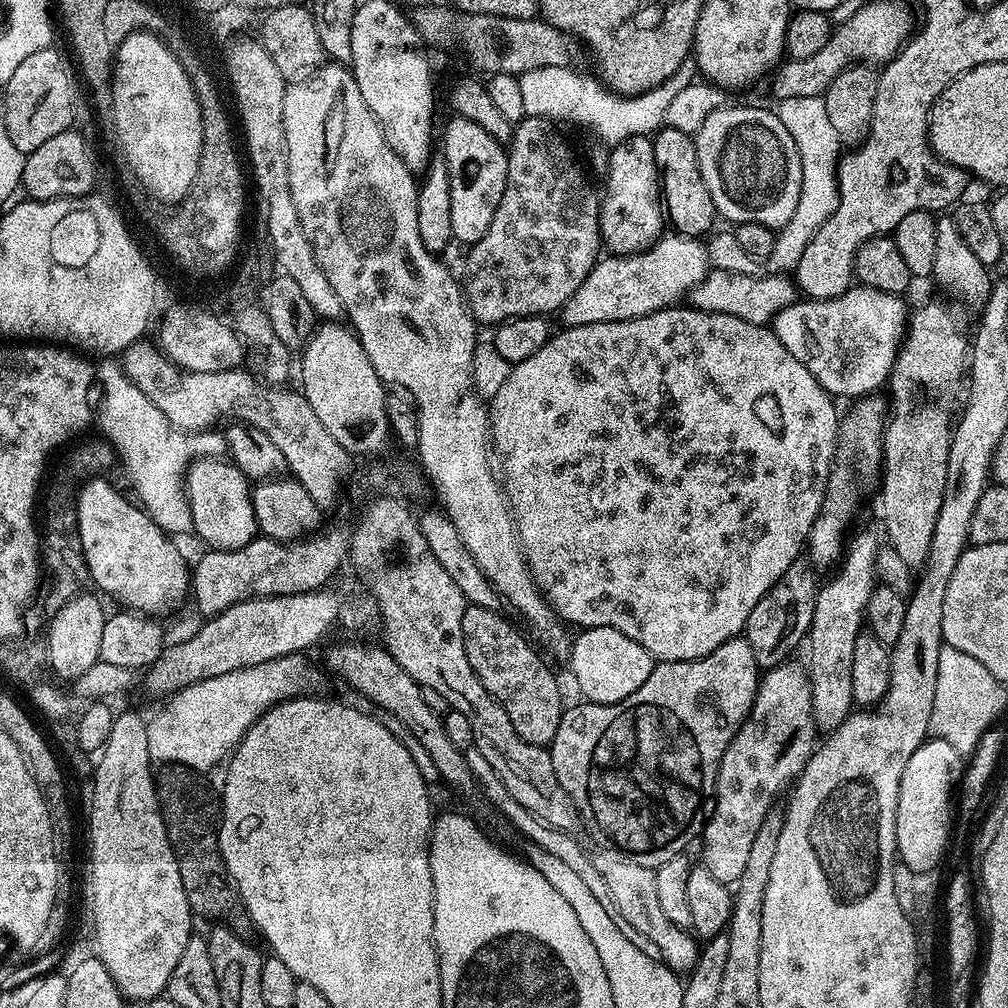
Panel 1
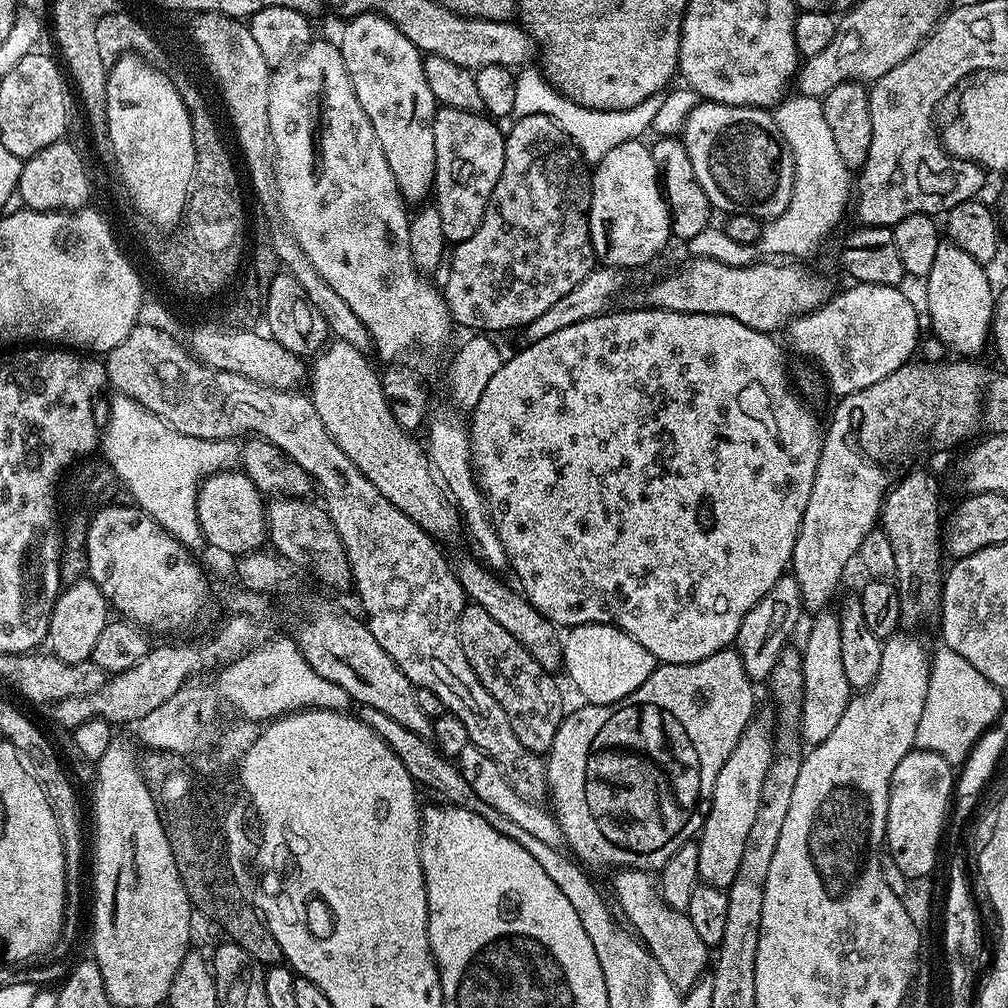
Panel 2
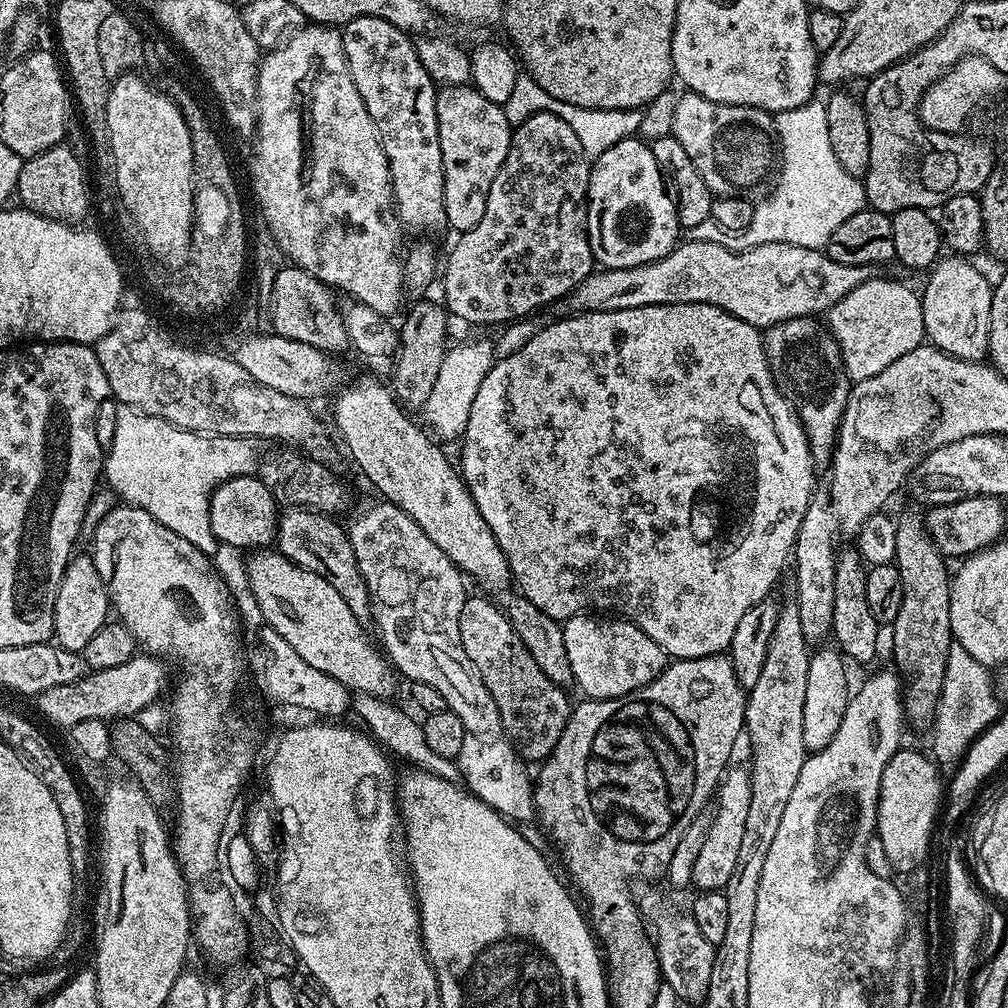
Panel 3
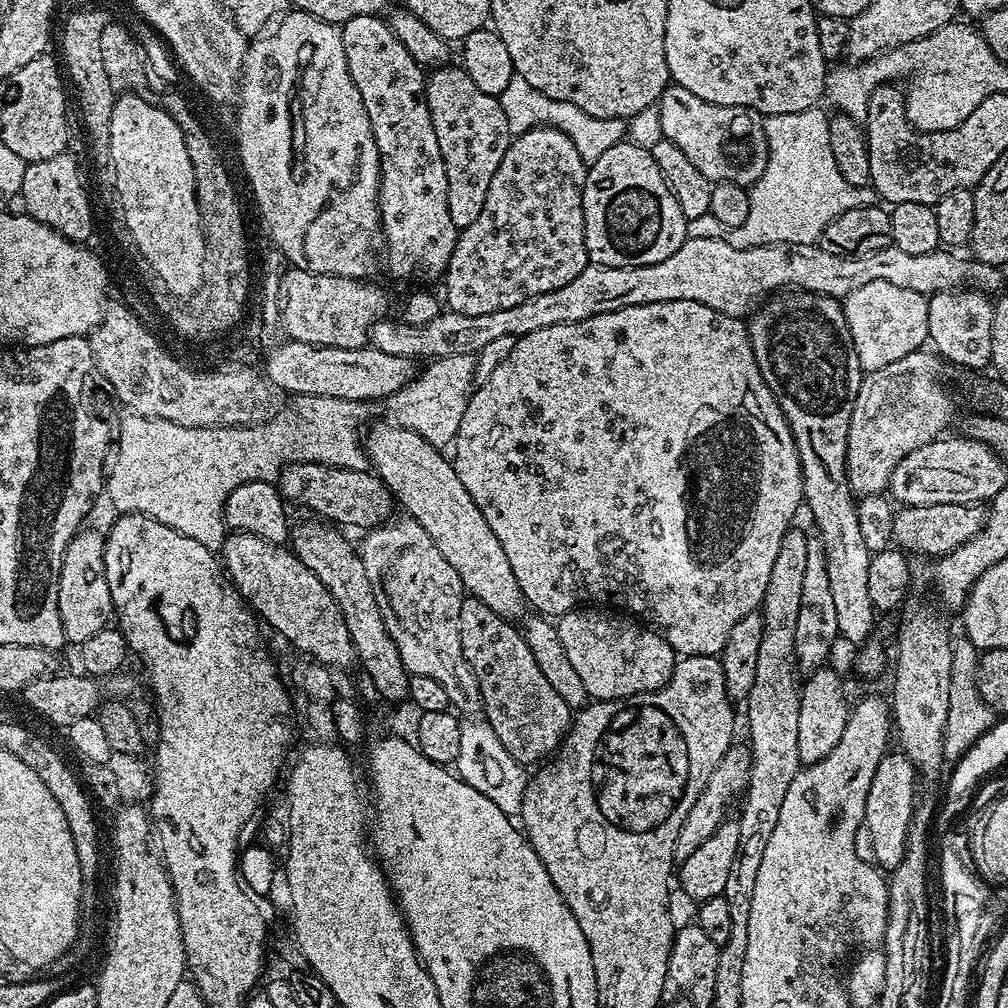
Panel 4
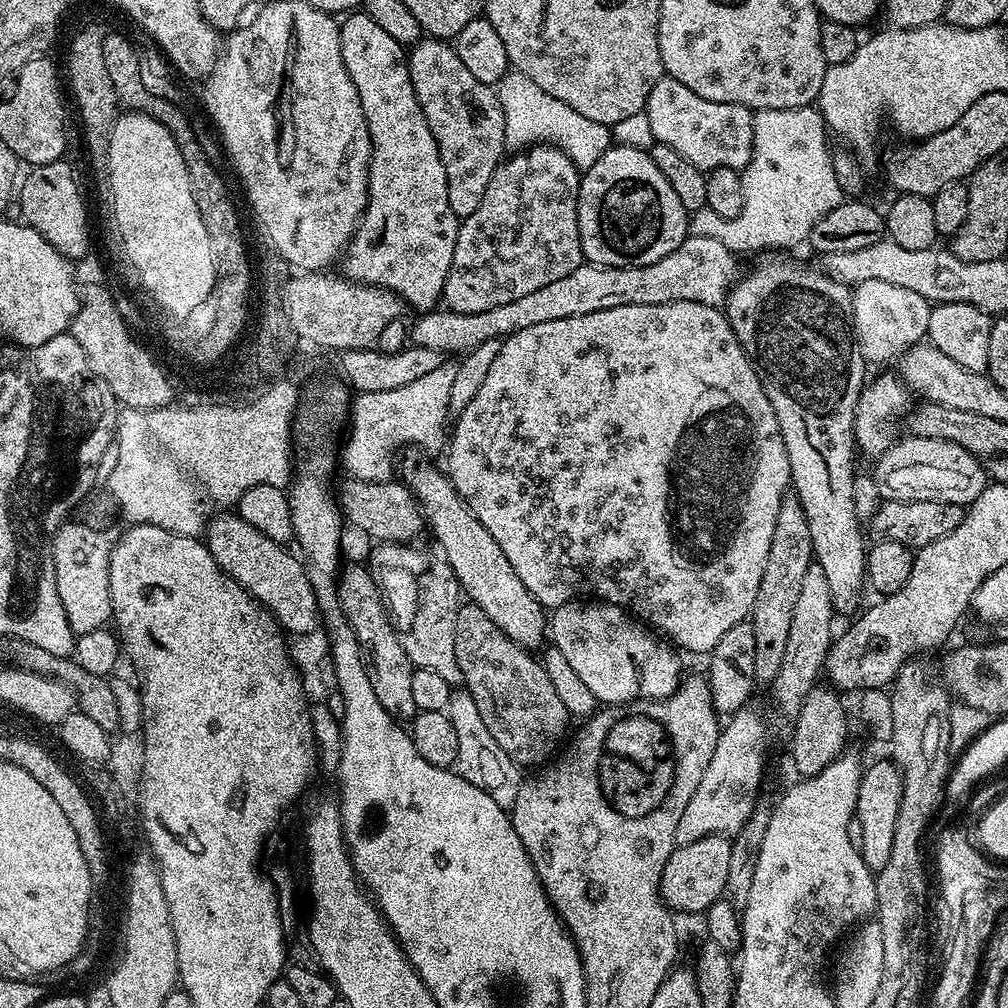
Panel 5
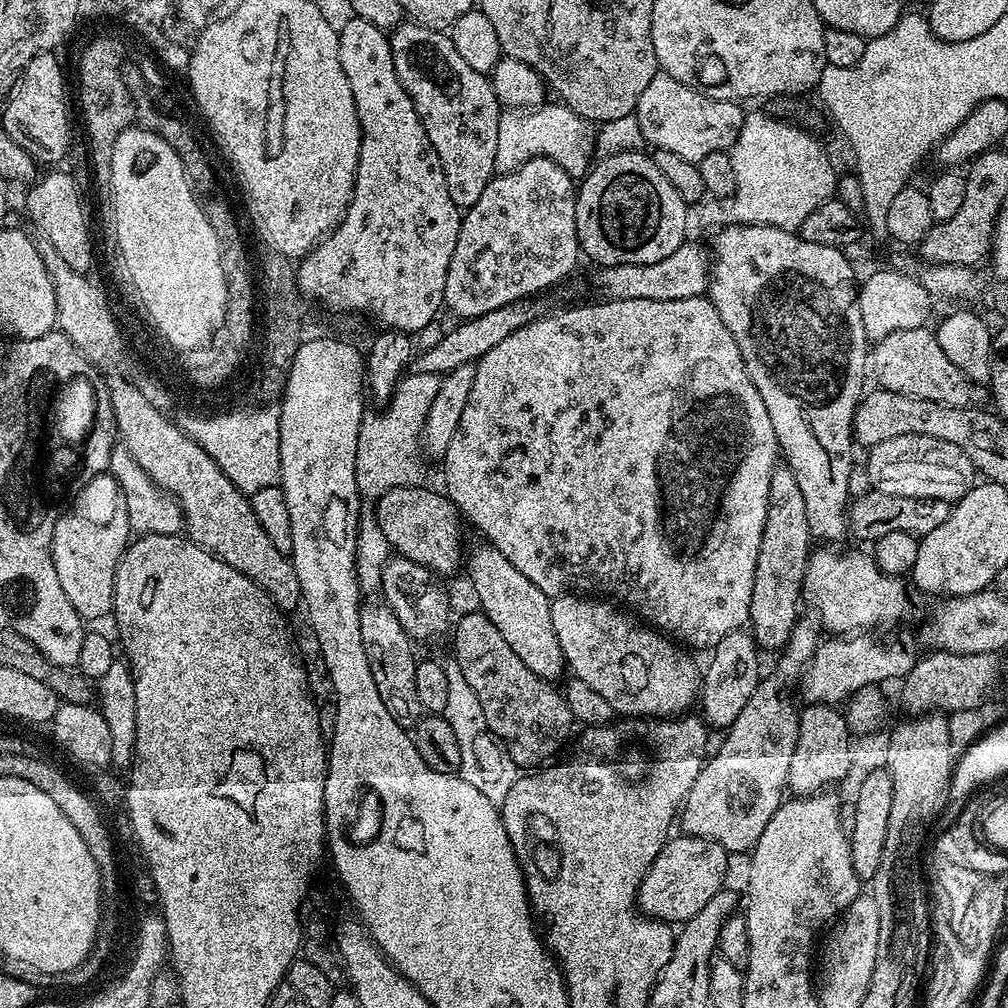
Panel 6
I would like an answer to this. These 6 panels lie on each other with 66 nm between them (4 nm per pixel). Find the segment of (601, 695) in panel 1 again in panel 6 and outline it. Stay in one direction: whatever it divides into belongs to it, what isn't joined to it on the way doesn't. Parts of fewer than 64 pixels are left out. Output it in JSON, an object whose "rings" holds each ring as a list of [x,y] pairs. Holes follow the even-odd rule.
{"rings":[[[564,593],[552,600],[551,618],[553,619],[554,632],[558,636],[559,645],[562,646],[567,667],[571,670],[571,672],[573,670],[572,674],[578,680],[586,682],[592,690],[595,690],[598,694],[602,695],[602,698],[610,704],[612,710],[617,715],[627,716],[630,718],[676,718],[683,715],[686,711],[689,711],[691,709],[689,708],[691,704],[693,707],[693,704],[697,701],[699,687],[702,683],[702,672],[700,666],[697,666],[693,658],[690,656],[692,654],[681,645],[678,645],[675,641],[672,641],[667,635],[660,633],[657,629],[654,629],[647,623],[644,623],[639,617],[630,613],[627,609],[602,598],[577,593]]]}

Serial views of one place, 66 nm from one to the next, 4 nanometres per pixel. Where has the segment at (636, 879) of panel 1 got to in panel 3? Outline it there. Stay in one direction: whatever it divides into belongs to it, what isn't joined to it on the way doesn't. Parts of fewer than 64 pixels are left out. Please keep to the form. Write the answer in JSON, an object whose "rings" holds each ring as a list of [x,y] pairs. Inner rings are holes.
{"rings":[[[652,882],[641,883],[641,888],[635,889],[634,899],[655,943],[663,983],[674,990],[677,1001],[703,1005],[710,986],[710,969],[714,967],[716,945],[706,942],[706,937],[698,931],[698,925],[690,914],[684,913],[683,916],[682,913],[675,912],[664,901],[663,894],[656,886]]]}

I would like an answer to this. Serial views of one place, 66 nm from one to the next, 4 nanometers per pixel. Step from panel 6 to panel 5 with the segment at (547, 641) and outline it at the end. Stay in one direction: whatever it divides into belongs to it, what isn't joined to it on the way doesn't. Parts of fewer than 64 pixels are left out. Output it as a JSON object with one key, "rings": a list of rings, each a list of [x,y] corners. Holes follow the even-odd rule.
{"rings":[[[408,464],[404,472],[408,475],[408,489],[420,503],[427,527],[436,534],[440,542],[439,551],[454,570],[463,595],[486,610],[486,615],[497,624],[502,634],[506,634],[506,638],[529,650],[539,649],[545,643],[544,638],[546,640],[546,609],[540,605],[538,598],[534,598],[534,594],[530,594],[530,590],[526,590],[522,578],[514,574],[514,566],[510,566],[506,554],[502,554],[502,546],[494,542],[490,530],[474,518],[441,469],[439,472],[432,464]]]}

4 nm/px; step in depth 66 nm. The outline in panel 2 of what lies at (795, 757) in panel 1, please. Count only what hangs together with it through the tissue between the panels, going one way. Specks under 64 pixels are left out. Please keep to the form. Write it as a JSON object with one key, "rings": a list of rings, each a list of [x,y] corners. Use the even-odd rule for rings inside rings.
{"rings":[[[764,710],[757,711],[754,719],[746,726],[738,746],[734,746],[730,758],[726,758],[722,770],[718,770],[712,791],[712,805],[698,833],[698,870],[699,879],[703,883],[727,886],[734,882],[734,874],[738,874],[742,849],[746,846],[746,834],[750,834],[750,826],[758,814],[762,786],[772,765],[774,741],[778,736],[777,717],[773,716]]]}

